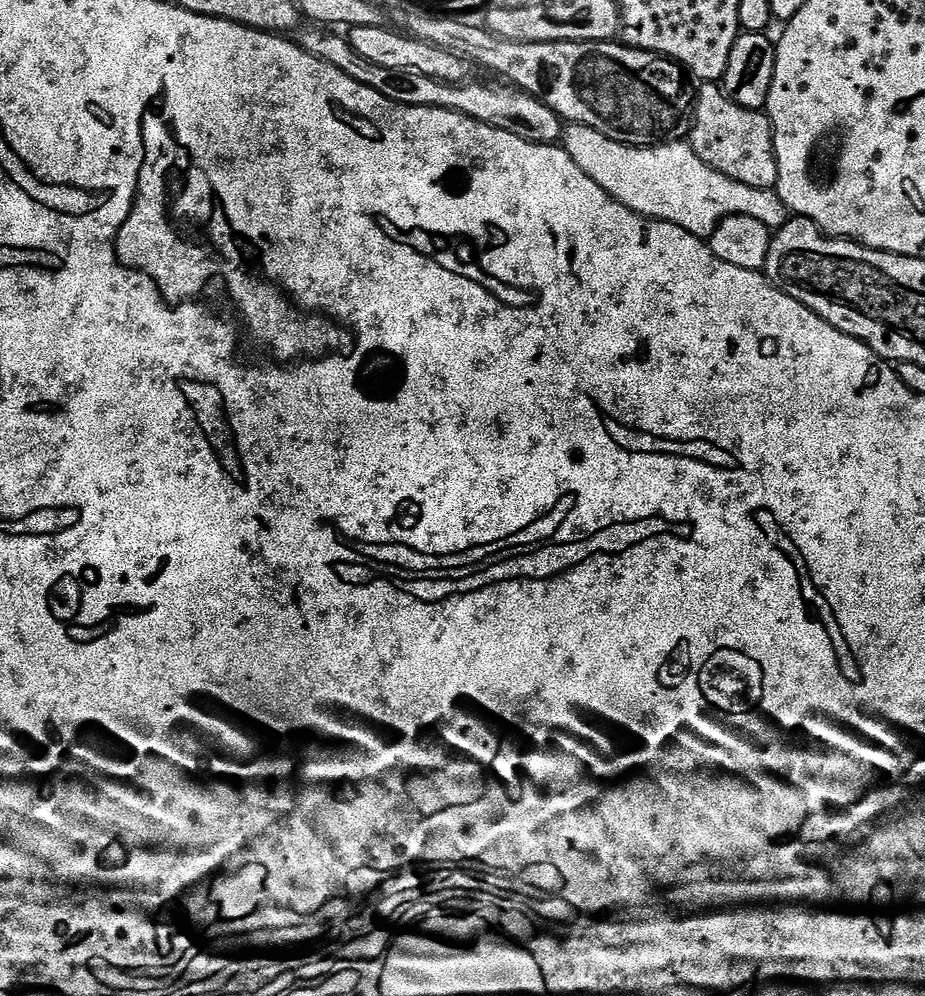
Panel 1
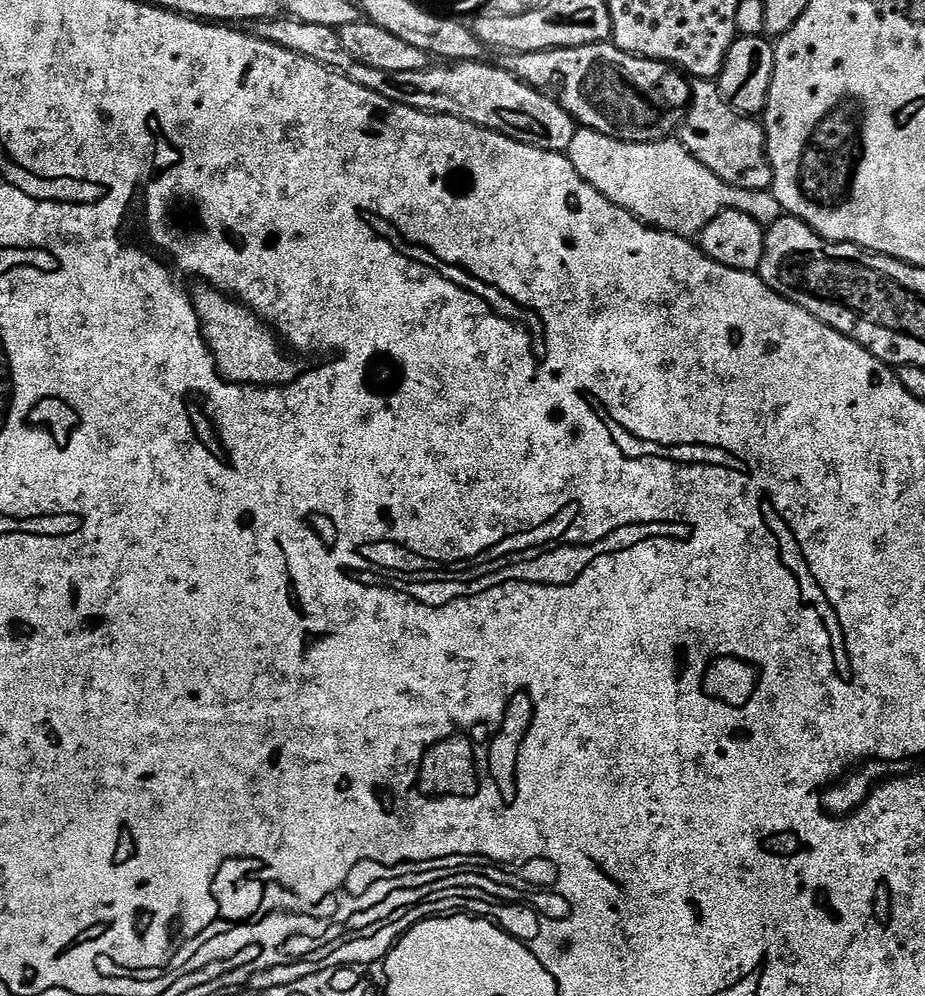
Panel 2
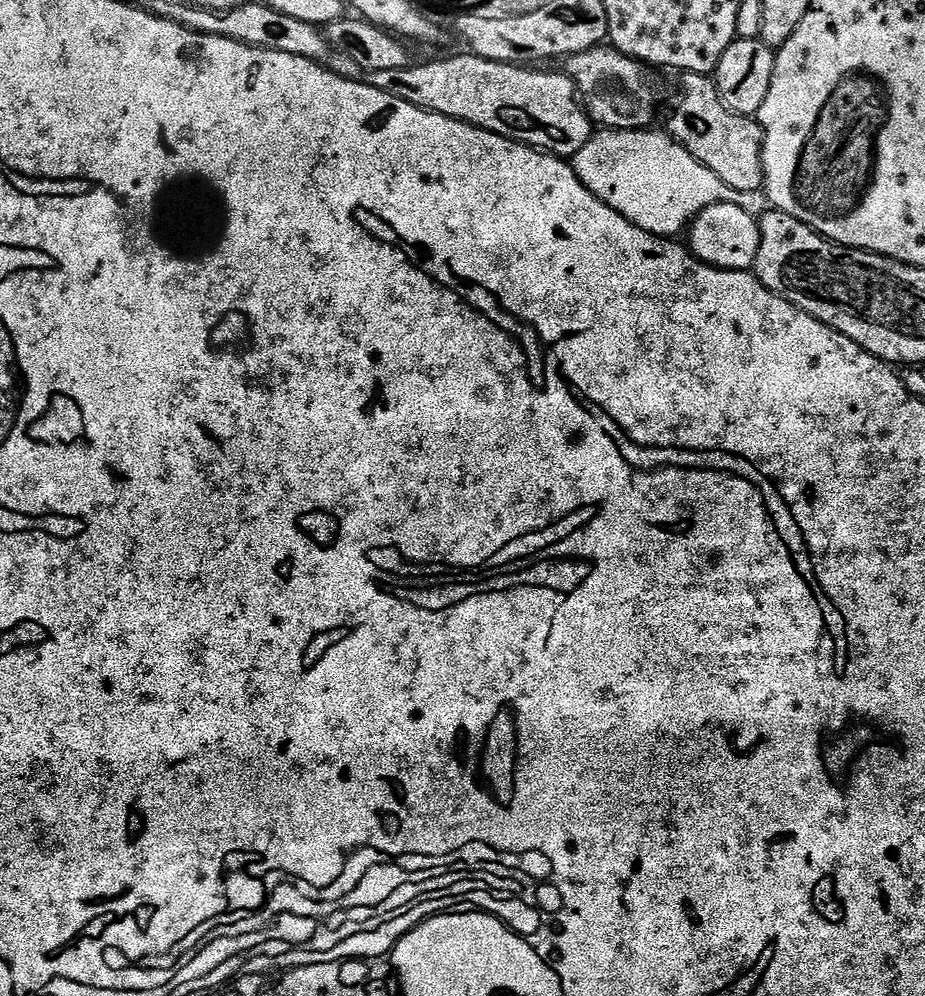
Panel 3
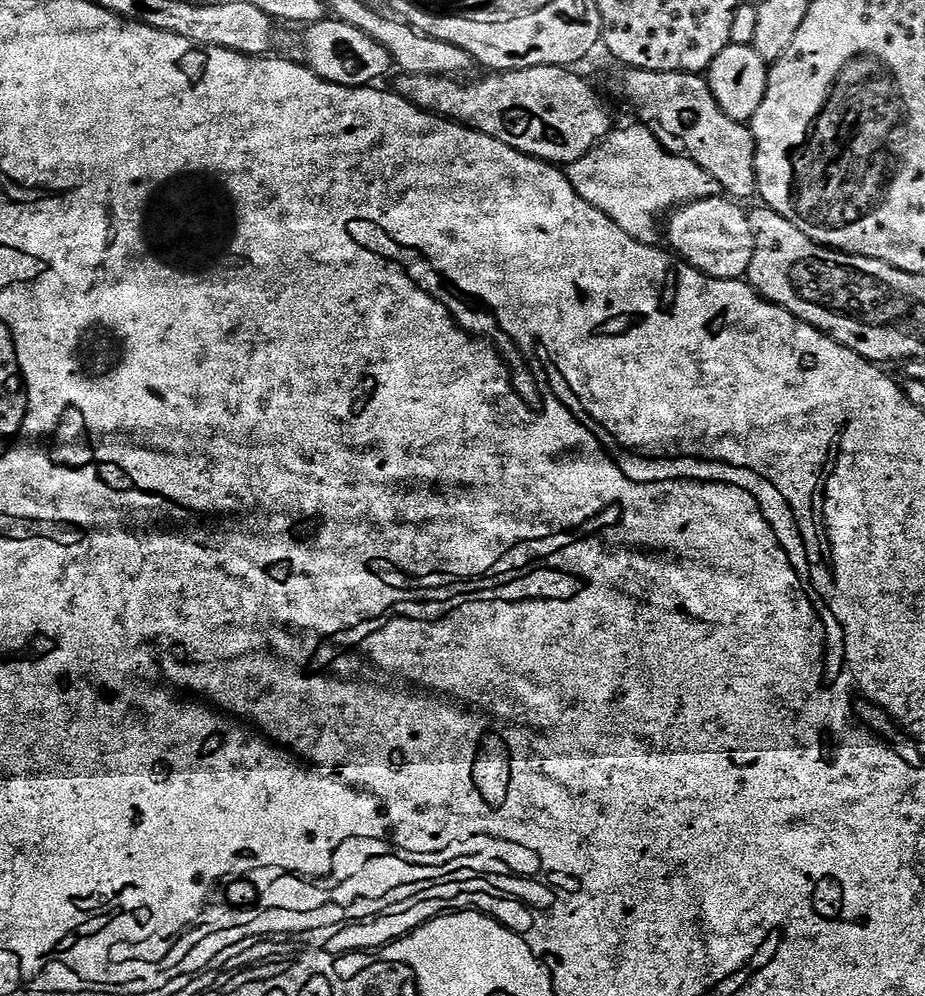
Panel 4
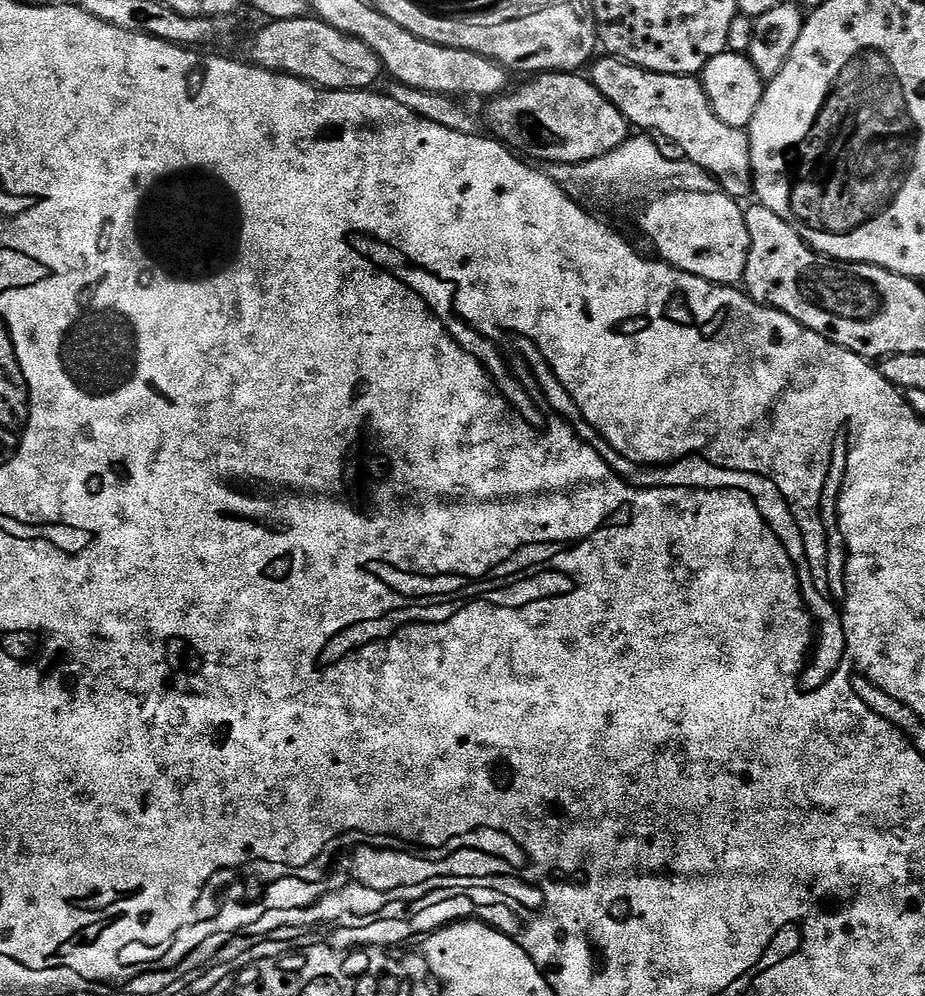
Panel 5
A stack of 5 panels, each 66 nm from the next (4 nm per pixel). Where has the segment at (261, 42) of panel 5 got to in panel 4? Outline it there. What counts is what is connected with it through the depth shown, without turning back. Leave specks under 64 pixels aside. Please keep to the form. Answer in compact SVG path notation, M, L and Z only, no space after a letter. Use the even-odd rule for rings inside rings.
M325 18L307 25L301 32L304 33L300 36L299 59L326 82L363 88L375 85L388 71L393 71L394 65L386 46L380 46L370 34L362 34L362 30L354 26L346 26L346 22Z

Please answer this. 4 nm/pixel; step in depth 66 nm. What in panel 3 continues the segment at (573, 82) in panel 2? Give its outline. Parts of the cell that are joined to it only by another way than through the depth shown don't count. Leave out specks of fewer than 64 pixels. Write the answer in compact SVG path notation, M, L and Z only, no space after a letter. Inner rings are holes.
M601 46L567 57L566 64L566 75L576 84L576 95L593 125L604 130L622 132L648 130L653 127L656 88L652 85L653 73L640 61L631 60L611 46Z

